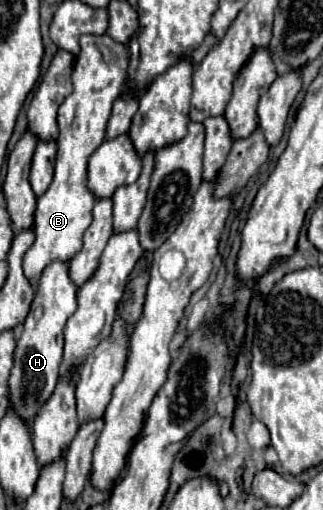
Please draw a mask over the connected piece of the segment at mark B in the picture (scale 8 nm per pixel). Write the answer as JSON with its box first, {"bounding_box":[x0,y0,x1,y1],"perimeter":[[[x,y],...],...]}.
{"bounding_box":[23,36,129,288],"perimeter":[[[93,36],[83,38],[83,48],[75,58],[75,68],[73,68],[73,92],[63,100],[57,114],[59,138],[57,138],[55,176],[49,190],[37,200],[37,210],[33,220],[35,242],[23,258],[23,272],[33,288],[39,286],[39,278],[45,266],[49,266],[51,262],[69,262],[73,254],[81,250],[81,238],[91,222],[91,210],[95,206],[95,198],[85,186],[87,160],[97,150],[97,146],[101,146],[101,142],[105,140],[105,124],[111,116],[111,106],[125,84],[125,74],[129,64],[127,46],[113,44],[111,52],[117,54],[117,58],[111,64],[107,64],[101,58],[99,42],[93,40],[97,38]]]}

